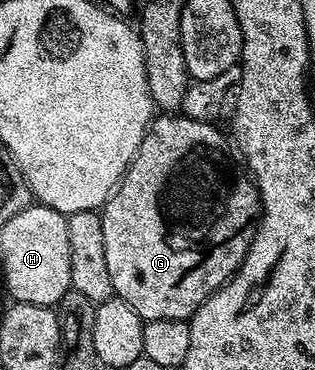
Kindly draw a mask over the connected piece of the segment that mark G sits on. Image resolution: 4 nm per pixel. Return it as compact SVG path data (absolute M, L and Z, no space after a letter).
M158 115L150 122L146 129L144 139L127 167L126 174L118 182L118 188L110 194L100 212L102 214L102 226L104 227L104 255L107 256L108 275L112 275L112 287L116 296L136 315L140 315L143 322L152 319L180 319L181 321L193 317L194 312L203 305L221 285L233 277L234 272L242 266L242 260L246 257L248 247L254 238L254 230L262 212L262 200L258 198L258 187L254 184L254 178L241 164L233 165L226 161L232 153L232 145L221 133L217 124L208 121L197 121L185 115Z

